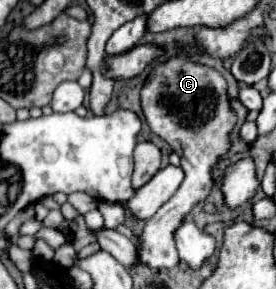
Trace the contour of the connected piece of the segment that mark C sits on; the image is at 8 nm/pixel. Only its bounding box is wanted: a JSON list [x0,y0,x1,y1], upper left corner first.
[139,44,237,268]

